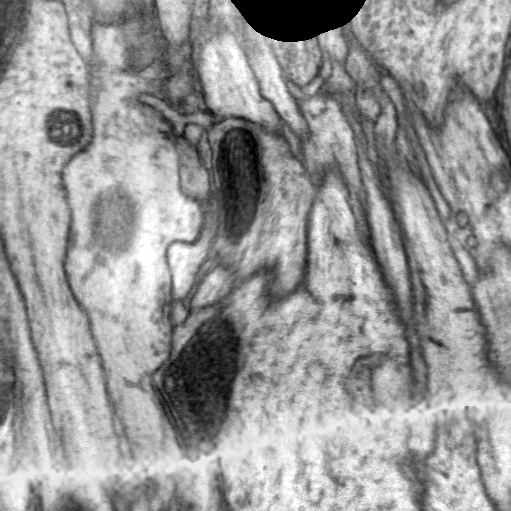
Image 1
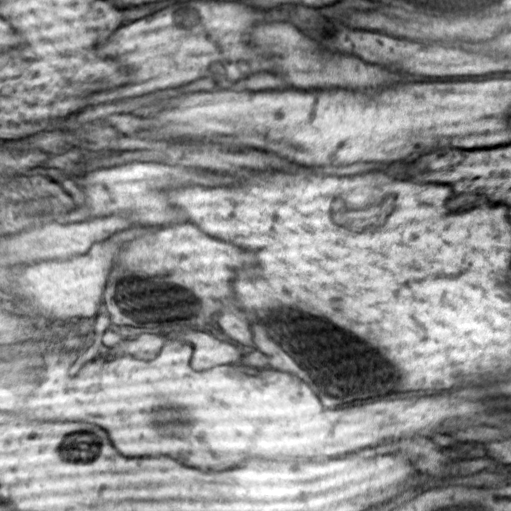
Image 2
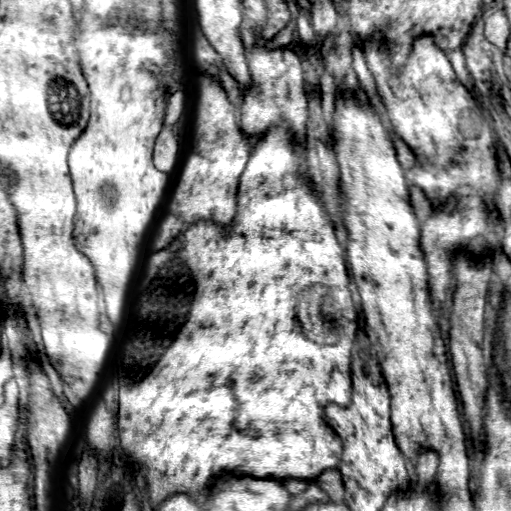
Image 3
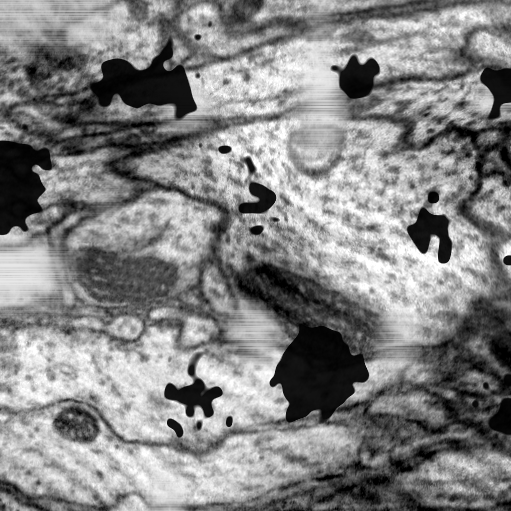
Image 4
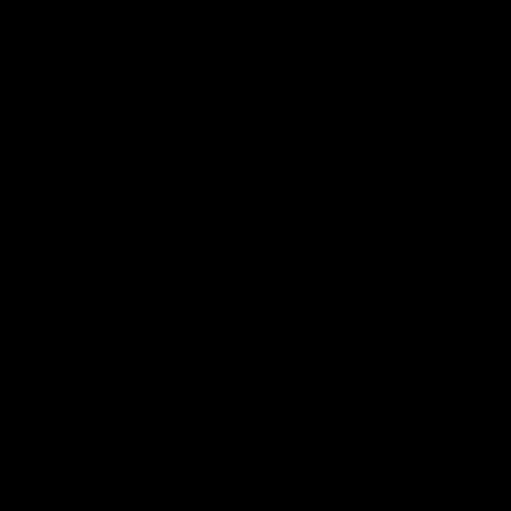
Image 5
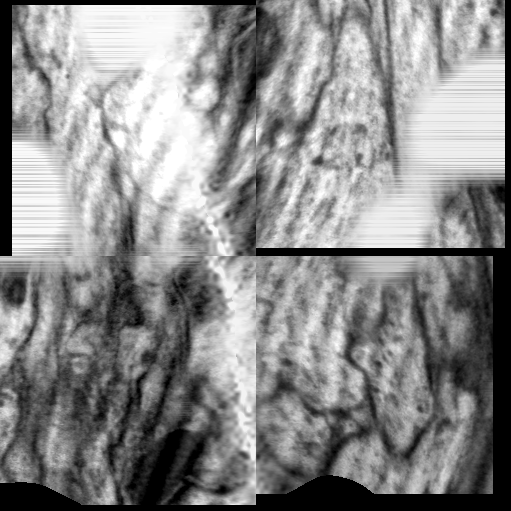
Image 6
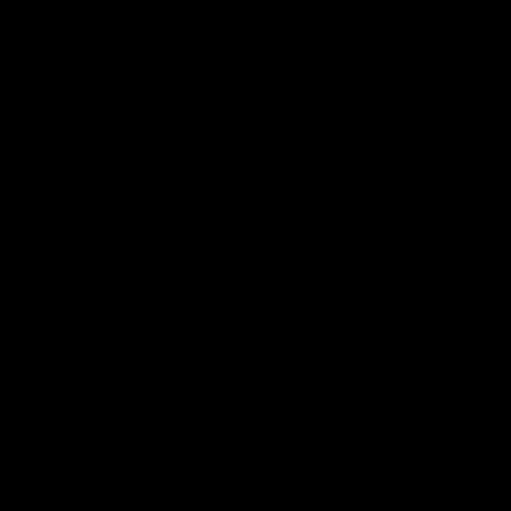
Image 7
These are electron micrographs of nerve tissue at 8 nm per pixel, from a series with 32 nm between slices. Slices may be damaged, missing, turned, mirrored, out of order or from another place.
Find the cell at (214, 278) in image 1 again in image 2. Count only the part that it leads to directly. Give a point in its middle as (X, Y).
(231, 318)

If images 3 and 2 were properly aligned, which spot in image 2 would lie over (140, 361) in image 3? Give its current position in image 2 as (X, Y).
(370, 369)

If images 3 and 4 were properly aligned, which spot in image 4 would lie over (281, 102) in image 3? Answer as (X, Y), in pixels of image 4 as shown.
(102, 168)

